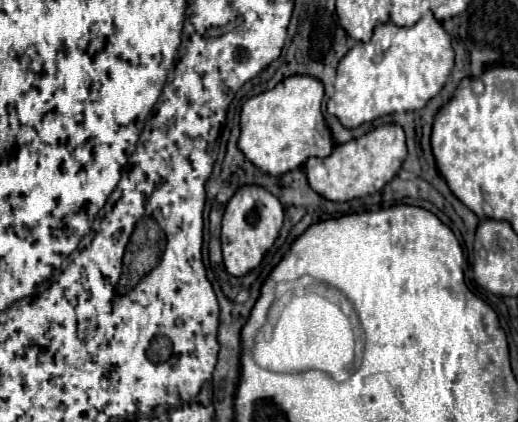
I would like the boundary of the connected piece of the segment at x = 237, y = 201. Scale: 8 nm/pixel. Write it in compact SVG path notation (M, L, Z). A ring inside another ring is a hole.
M245 185L237 189L237 193L229 199L223 213L223 261L231 275L245 275L249 269L257 267L267 253L267 249L275 243L283 225L283 205L281 201L261 185Z

